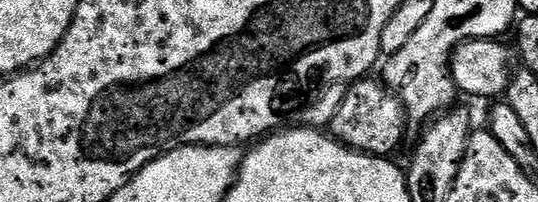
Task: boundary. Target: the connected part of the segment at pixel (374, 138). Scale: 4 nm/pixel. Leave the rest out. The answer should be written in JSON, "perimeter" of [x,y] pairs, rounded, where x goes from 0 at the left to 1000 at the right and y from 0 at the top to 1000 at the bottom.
{"perimeter":[[[673,386],[643,431],[638,505],[630,545],[623,545],[615,668],[664,752],[723,782],[753,673],[757,579],[743,490],[706,391],[693,391]]]}

